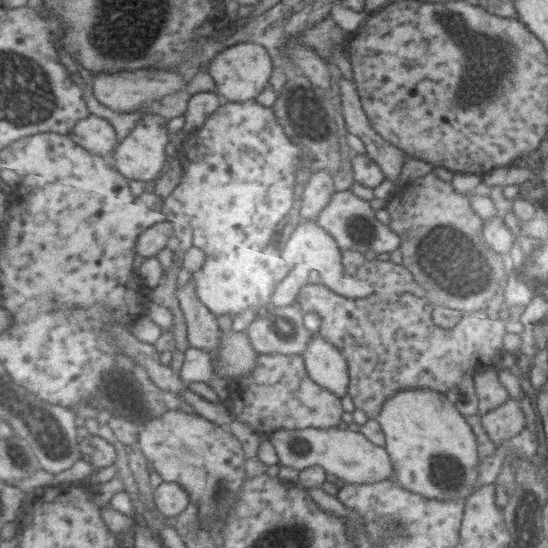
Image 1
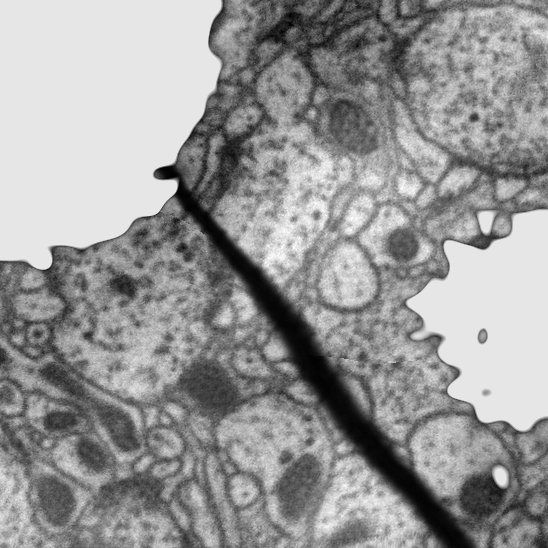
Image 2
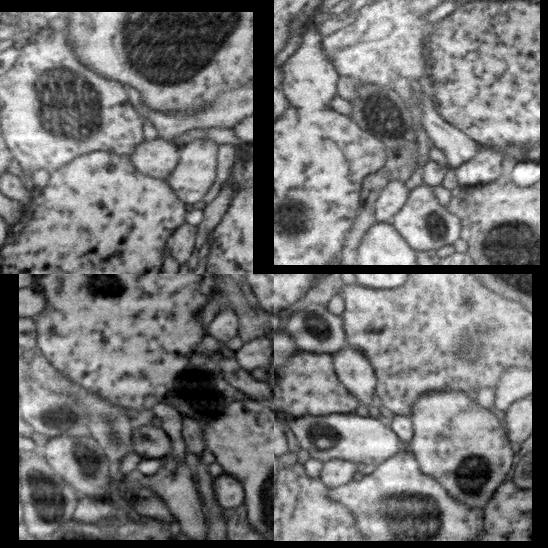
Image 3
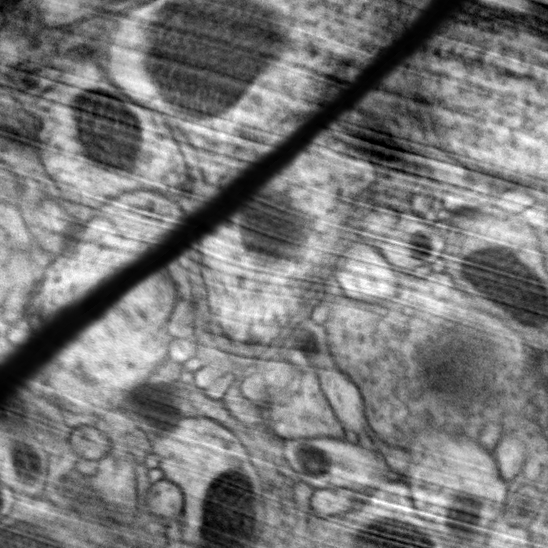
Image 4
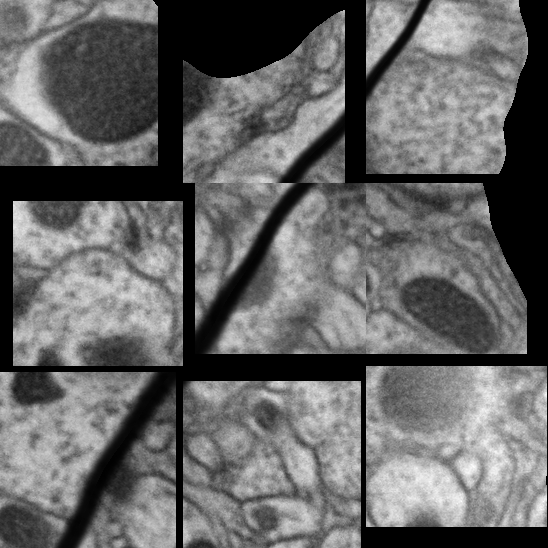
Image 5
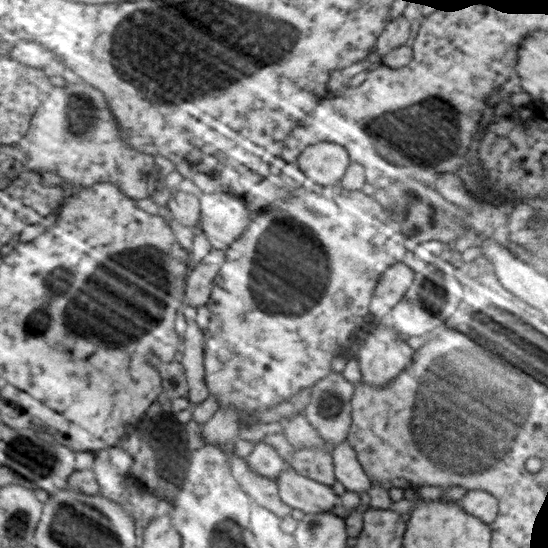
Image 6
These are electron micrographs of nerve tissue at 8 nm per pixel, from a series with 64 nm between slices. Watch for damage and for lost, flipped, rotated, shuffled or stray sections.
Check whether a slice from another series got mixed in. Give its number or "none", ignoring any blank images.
none

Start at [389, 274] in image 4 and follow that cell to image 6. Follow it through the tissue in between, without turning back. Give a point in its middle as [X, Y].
[381, 355]

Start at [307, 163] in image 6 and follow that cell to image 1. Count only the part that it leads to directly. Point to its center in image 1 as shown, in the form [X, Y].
[240, 73]

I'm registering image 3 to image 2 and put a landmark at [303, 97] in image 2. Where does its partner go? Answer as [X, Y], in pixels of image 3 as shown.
[326, 81]

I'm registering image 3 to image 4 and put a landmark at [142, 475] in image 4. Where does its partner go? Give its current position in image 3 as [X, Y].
[202, 472]

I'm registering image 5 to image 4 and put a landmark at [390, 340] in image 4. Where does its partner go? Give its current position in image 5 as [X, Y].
[351, 407]

